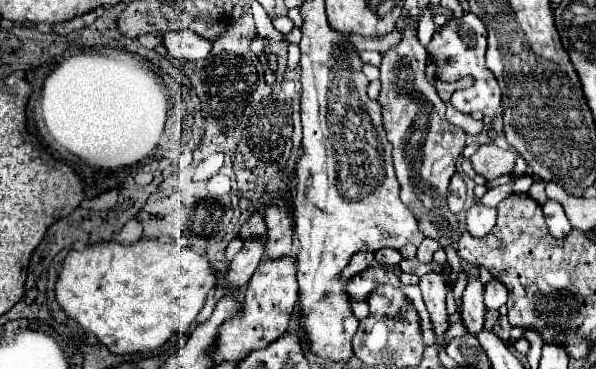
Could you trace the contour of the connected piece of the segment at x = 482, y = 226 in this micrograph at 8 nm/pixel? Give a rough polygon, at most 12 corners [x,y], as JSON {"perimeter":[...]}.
{"perimeter":[[473,204],[467,210],[467,232],[487,236],[497,208]]}

